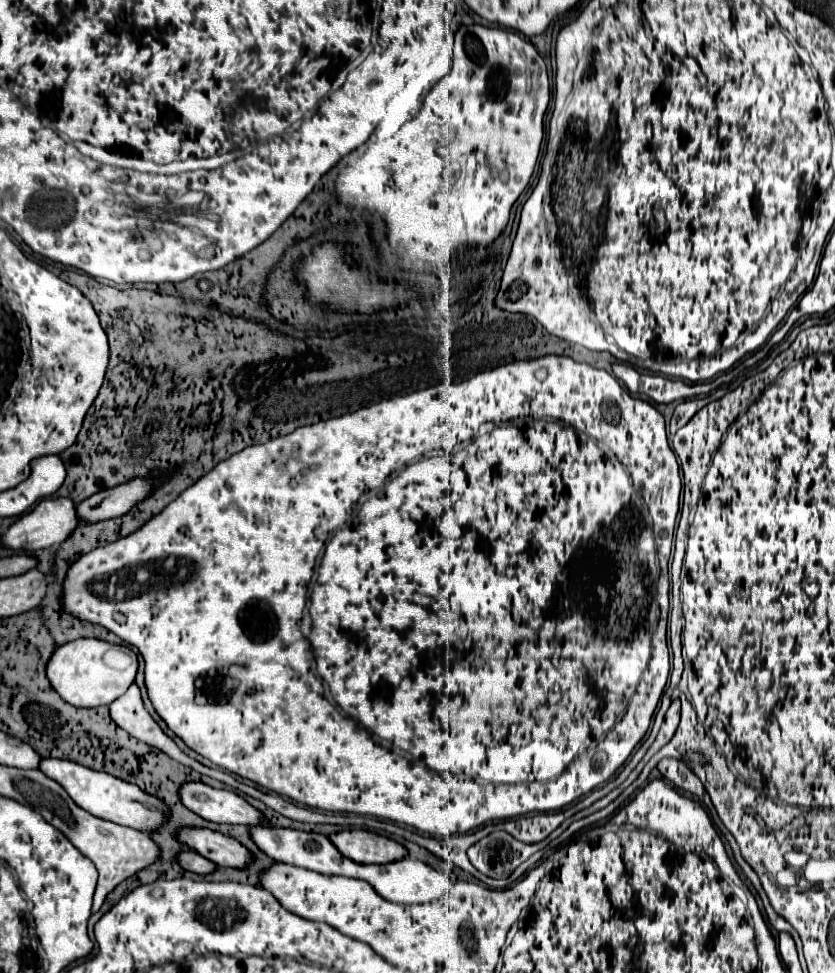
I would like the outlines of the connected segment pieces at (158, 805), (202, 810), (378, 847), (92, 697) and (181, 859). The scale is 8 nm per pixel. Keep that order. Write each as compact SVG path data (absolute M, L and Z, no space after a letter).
M42 758L40 770L48 778L62 784L64 790L68 792L68 796L80 808L84 808L86 812L90 812L96 818L110 820L110 822L116 822L120 826L128 826L128 828L134 828L134 830L140 830L140 832L152 832L160 824L166 822L168 808L164 806L164 802L160 802L158 798L142 792L138 786L124 782L116 776L110 776L106 772L96 772L96 770L86 768L82 764L76 764L76 762L70 762L70 760L60 760L60 758Z
M202 782L180 784L180 802L202 816L208 822L224 822L224 824L264 824L262 814L252 808L242 796L232 790L214 788Z
M342 830L330 834L330 840L342 856L348 856L358 864L386 864L400 860L406 854L402 844L368 830Z
M78 638L78 640L66 642L58 648L54 648L54 652L48 660L48 666L46 666L46 676L52 684L52 688L60 694L60 698L64 702L78 706L78 708L108 706L128 690L128 686L134 682L134 676L138 670L136 654L130 654L128 650L124 650L124 654L128 654L130 660L128 660L126 668L118 670L118 668L110 668L102 662L104 652L110 648L114 648L114 644L108 644L98 638Z
M180 850L176 854L176 860L184 870L190 870L190 872L196 872L196 874L208 874L216 868L216 864L212 864L210 860L202 858L200 854L196 854L192 850Z

